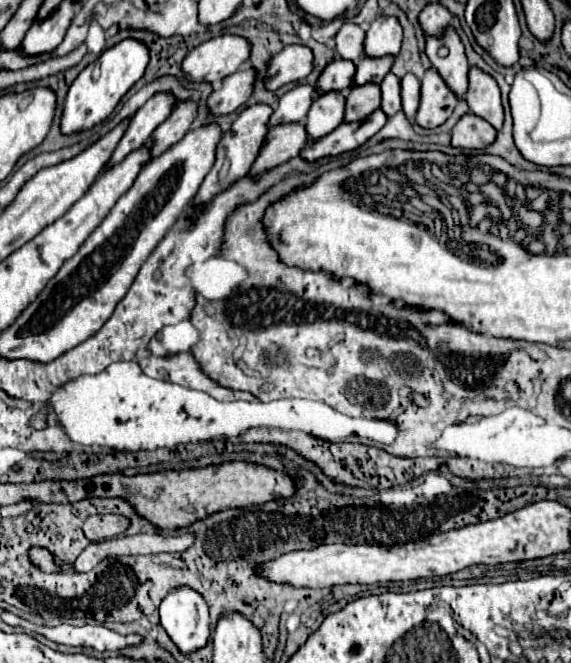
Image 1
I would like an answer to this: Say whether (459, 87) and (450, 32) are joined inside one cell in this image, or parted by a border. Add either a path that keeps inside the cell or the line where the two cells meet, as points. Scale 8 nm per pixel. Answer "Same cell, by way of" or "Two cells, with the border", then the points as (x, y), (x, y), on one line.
Same cell, by way of (454, 60)

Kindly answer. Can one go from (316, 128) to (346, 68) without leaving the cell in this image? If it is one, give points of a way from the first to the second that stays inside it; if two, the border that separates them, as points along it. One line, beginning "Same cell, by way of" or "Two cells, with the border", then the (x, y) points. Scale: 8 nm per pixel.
Two cells, with the border (317, 94), (321, 95), (325, 92), (332, 91), (346, 92)

